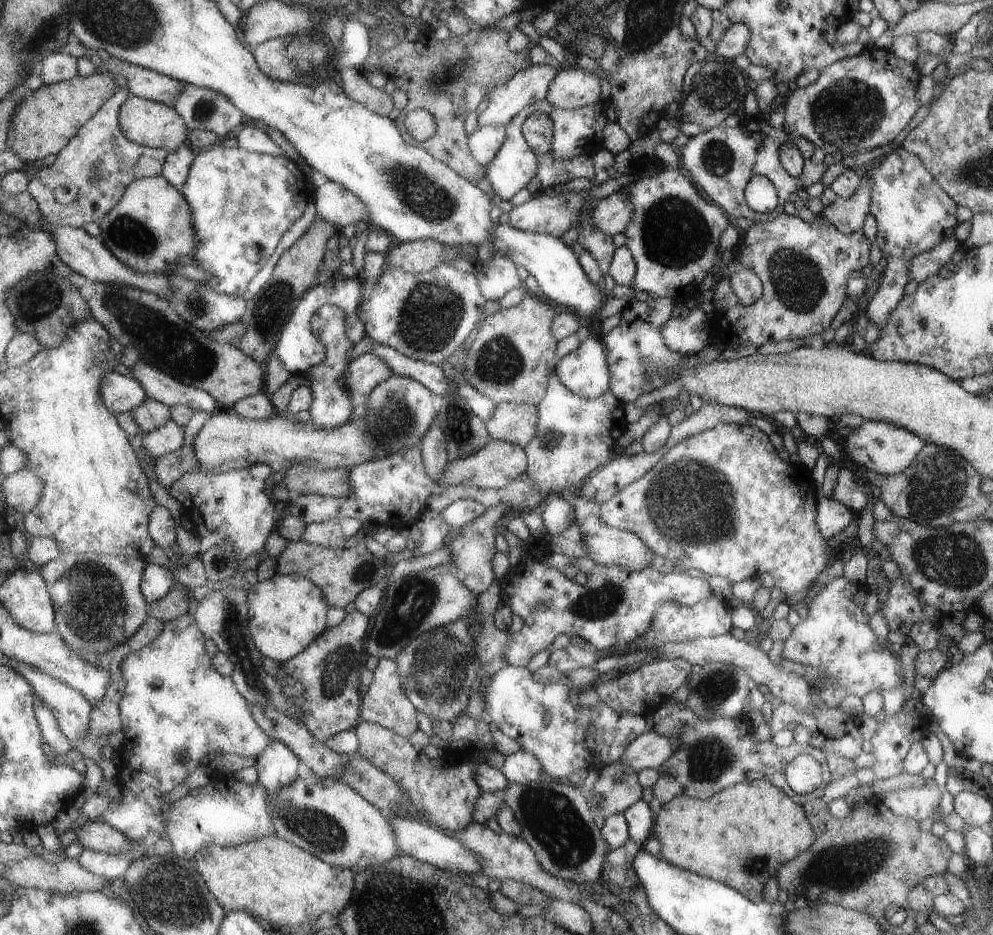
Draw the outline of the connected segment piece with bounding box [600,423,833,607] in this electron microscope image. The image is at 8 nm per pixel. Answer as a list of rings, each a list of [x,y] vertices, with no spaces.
[[[731,423],[715,425],[709,430],[681,441],[676,447],[667,452],[645,476],[632,482],[621,490],[620,493],[604,502],[600,510],[601,520],[607,526],[636,534],[651,550],[654,550],[655,554],[664,556],[674,563],[681,565],[684,571],[696,568],[708,577],[711,575],[724,576],[724,578],[727,578],[733,584],[737,584],[737,582],[745,580],[747,577],[754,577],[755,575],[759,577],[763,572],[768,572],[773,577],[774,586],[783,591],[784,600],[788,606],[795,606],[797,602],[805,599],[807,591],[816,582],[815,578],[827,568],[827,564],[831,564],[833,557],[826,540],[821,536],[814,521],[816,494],[813,480],[811,479],[811,471],[807,470],[803,465],[789,461],[787,463],[782,462],[776,451],[777,449],[769,443],[768,436],[757,427],[747,424],[734,425]]]

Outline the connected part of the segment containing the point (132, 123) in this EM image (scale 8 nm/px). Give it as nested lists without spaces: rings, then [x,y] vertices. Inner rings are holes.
[[[130,95],[126,104],[120,110],[120,125],[123,132],[134,143],[139,143],[153,148],[164,148],[168,151],[176,151],[181,145],[186,144],[190,129],[183,120],[182,115],[170,107],[167,103],[144,99]]]

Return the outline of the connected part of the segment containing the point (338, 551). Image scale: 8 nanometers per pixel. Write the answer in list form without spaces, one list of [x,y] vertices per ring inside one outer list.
[[[359,532],[351,537],[342,547],[316,545],[303,539],[291,541],[278,556],[275,574],[297,575],[314,582],[323,591],[330,606],[345,608],[365,589],[385,582],[391,566],[386,558],[375,556],[367,548],[366,532]]]

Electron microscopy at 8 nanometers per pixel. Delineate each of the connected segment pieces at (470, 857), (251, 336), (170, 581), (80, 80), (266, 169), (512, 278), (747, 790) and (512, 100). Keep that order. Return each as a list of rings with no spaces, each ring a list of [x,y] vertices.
[[[390,815],[388,817],[394,826],[401,853],[414,856],[421,862],[434,864],[452,873],[465,872],[471,875],[478,870],[481,871],[481,865],[477,860],[476,854],[467,849],[456,838],[445,834],[441,829],[411,817],[391,817]]]
[[[315,217],[304,234],[280,256],[271,278],[248,301],[246,313],[241,320],[246,323],[247,332],[237,340],[237,345],[245,354],[257,362],[267,363],[298,302],[302,300],[302,296],[310,288],[316,285],[317,275],[324,268],[327,242],[333,234],[339,234],[339,228],[336,225],[331,221]]]
[[[148,563],[143,575],[142,593],[149,606],[165,598],[175,588],[176,581],[176,573],[166,566]]]
[[[96,71],[87,77],[77,75],[66,81],[42,85],[33,93],[28,92],[11,122],[6,149],[19,154],[26,163],[49,154],[58,155],[118,89],[111,72]]]
[[[220,143],[197,153],[181,190],[190,204],[198,238],[193,258],[210,276],[205,284],[221,294],[235,296],[245,294],[249,282],[267,264],[285,232],[303,216],[312,196],[308,176],[293,159],[283,154],[254,153],[239,146],[228,148]]]
[[[499,254],[481,266],[477,275],[480,293],[486,300],[501,300],[509,290],[525,286],[517,274],[517,265]]]
[[[763,779],[742,780],[704,799],[679,795],[665,803],[655,817],[653,838],[660,842],[660,856],[663,859],[703,877],[715,878],[756,903],[764,900],[763,885],[774,876],[776,870],[807,850],[814,839],[813,829],[802,806]]]
[[[551,64],[531,65],[528,69],[521,70],[505,84],[490,89],[488,107],[478,116],[481,127],[487,125],[507,126],[524,108],[530,108],[533,103],[547,98],[551,83],[558,76],[559,66]]]

